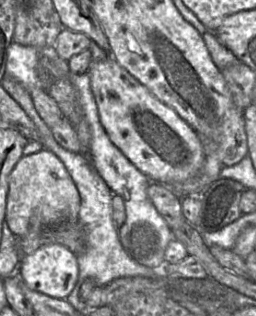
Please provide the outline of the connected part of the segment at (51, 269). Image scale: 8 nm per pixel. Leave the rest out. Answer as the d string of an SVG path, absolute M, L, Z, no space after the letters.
M47 244L22 257L16 272L31 290L66 299L78 279L77 255L63 245Z

